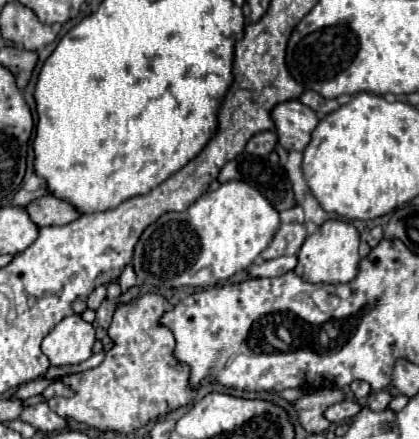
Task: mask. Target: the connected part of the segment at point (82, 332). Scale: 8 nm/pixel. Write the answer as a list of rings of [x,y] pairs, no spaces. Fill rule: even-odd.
[[[71,315],[55,325],[55,329],[43,339],[41,349],[51,367],[67,367],[89,359],[95,341],[95,327],[85,323],[79,315]]]

